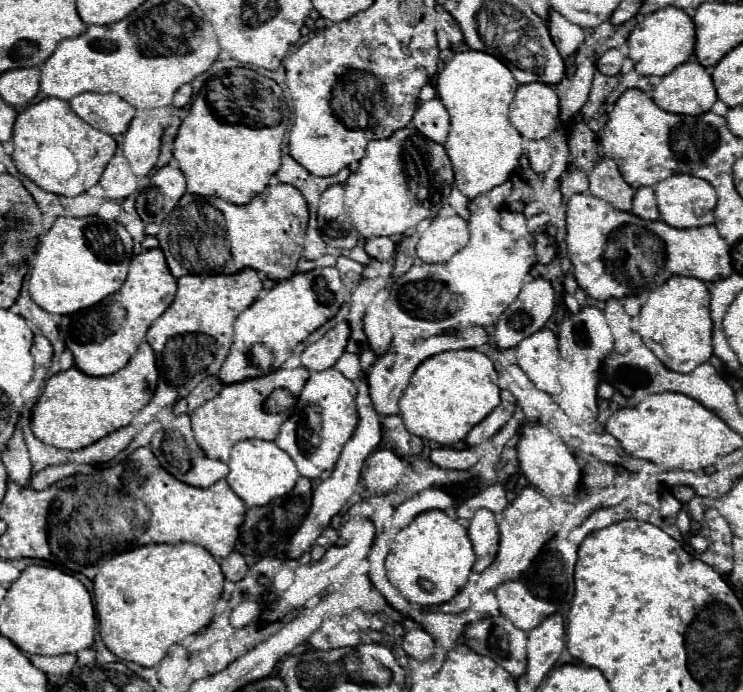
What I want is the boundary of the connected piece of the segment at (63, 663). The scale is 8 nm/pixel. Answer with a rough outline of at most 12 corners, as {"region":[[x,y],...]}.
{"region":[[32,655],[30,661],[46,675],[68,673],[76,655]]}

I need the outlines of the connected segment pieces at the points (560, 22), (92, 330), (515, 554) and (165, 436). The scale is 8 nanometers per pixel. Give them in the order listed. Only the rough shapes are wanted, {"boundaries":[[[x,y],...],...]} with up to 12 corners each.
{"boundaries":[[[548,11],[548,31],[562,57],[580,49],[586,31]],[[162,249],[136,255],[118,309],[60,317],[82,373],[120,371],[170,307],[176,279]],[[532,485],[498,515],[500,549],[478,591],[516,579],[572,501]],[[176,417],[152,437],[160,467],[176,479],[210,487],[228,473],[210,459]]]}

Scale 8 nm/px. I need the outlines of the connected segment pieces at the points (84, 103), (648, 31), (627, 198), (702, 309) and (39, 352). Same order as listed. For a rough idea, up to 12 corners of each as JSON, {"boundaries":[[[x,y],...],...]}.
{"boundaries":[[[80,93],[72,111],[120,135],[134,107],[114,93]],[[668,5],[630,33],[636,73],[662,77],[690,57],[694,27]],[[600,159],[590,171],[590,193],[630,211],[634,189],[616,161]],[[708,283],[648,293],[638,333],[676,373],[712,357]],[[36,333],[30,353],[36,365],[46,367],[52,359],[52,345]]]}

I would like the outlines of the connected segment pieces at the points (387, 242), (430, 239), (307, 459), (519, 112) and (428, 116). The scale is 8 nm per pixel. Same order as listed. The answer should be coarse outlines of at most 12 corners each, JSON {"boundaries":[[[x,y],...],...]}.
{"boundaries":[[[390,237],[366,241],[366,253],[372,259],[392,257],[396,243]],[[436,217],[420,233],[422,261],[448,261],[468,243],[468,221]],[[310,373],[276,445],[312,479],[354,435],[356,385]],[[518,85],[510,123],[526,139],[548,139],[560,115],[550,85]],[[438,97],[420,103],[412,121],[420,133],[444,143],[450,115]]]}

